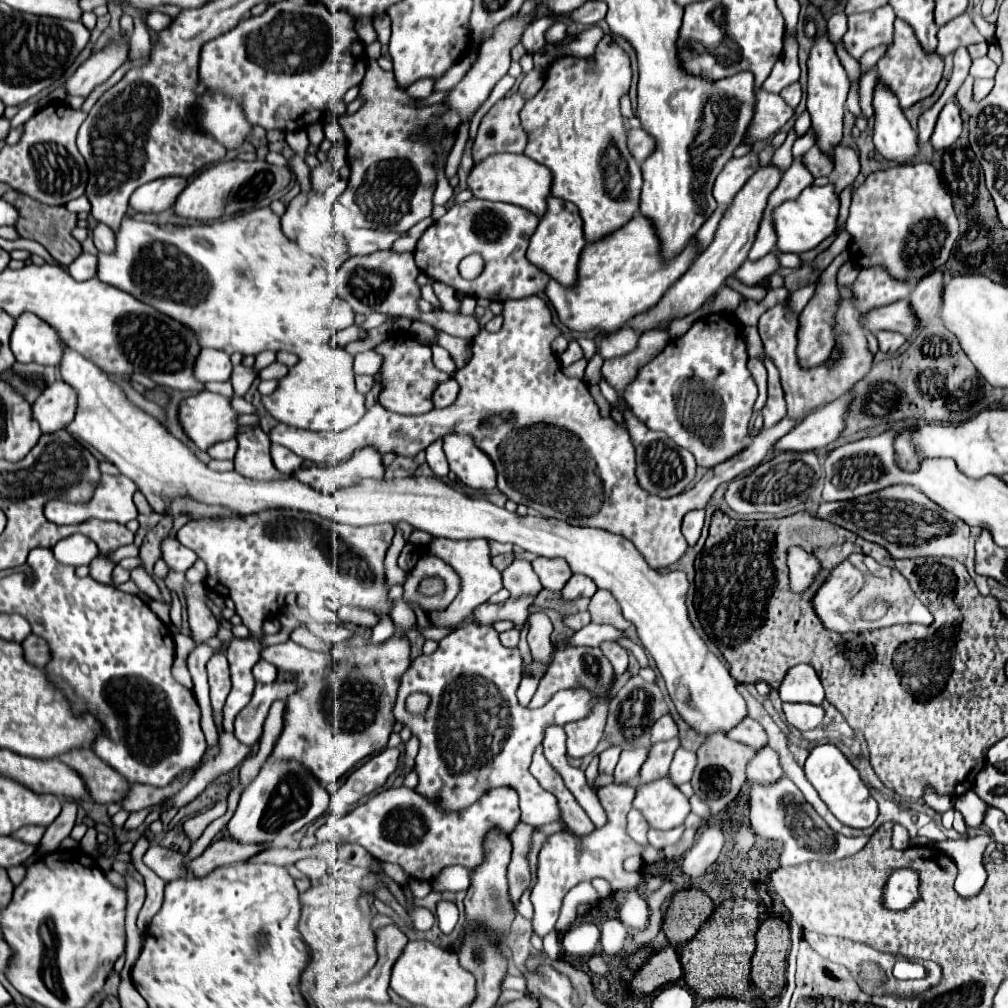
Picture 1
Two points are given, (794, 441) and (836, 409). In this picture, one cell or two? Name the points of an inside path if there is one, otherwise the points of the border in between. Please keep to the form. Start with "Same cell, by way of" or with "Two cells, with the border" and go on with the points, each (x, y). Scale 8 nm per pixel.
Same cell, by way of (796, 437)

